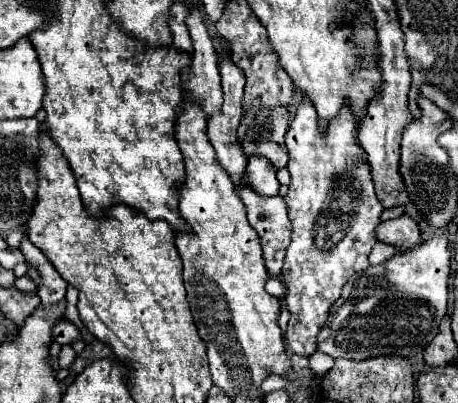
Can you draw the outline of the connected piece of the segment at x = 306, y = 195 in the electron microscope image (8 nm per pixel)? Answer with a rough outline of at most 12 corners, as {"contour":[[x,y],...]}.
{"contour":[[349,106],[285,136],[285,338],[311,356],[383,212]]}

